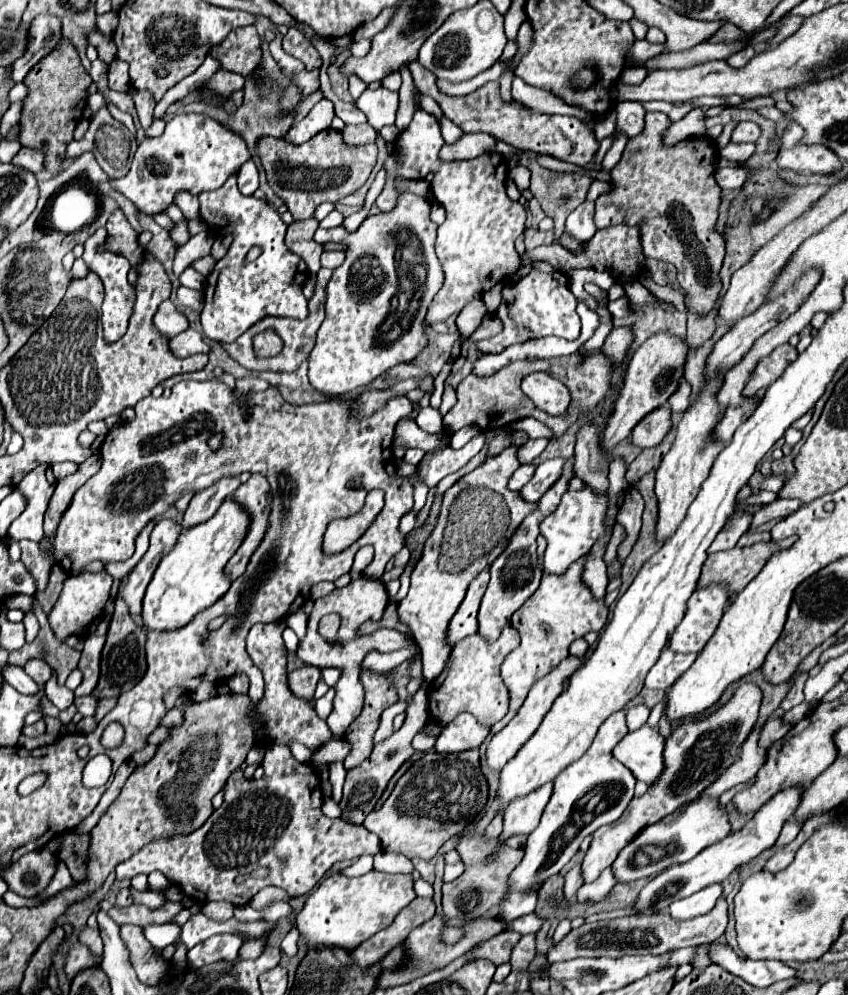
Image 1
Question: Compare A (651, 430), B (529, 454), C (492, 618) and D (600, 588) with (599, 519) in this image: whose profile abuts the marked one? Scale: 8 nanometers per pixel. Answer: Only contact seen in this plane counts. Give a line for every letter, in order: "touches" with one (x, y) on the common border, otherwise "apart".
A: apart
B: apart
C: touches (551, 512)
D: touches (597, 541)

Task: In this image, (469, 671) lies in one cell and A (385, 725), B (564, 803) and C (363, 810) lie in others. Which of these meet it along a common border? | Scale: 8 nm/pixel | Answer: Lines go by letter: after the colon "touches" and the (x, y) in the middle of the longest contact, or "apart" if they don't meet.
A: apart
B: apart
C: touches (427, 702)

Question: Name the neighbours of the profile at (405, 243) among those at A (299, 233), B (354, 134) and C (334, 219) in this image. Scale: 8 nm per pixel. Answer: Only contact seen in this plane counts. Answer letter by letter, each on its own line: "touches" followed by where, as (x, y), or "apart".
A: touches (314, 237)
B: apart
C: touches (332, 227)

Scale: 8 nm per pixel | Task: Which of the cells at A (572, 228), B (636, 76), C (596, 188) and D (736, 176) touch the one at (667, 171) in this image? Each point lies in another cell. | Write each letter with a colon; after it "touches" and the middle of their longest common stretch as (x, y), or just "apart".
A: touches (593, 216)
B: apart
C: touches (604, 192)
D: touches (717, 180)

